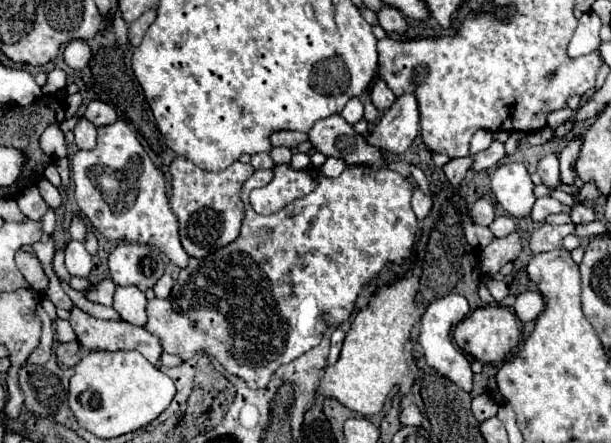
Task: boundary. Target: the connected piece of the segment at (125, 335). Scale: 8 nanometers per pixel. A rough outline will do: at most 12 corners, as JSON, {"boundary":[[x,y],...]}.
{"boundary":[[74,307],[70,325],[88,351],[136,349],[158,363],[160,341],[126,321]]}

